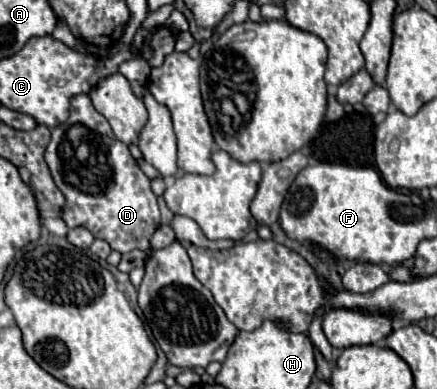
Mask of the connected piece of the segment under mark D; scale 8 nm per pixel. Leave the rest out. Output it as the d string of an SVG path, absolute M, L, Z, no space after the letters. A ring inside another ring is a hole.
M75 95L69 119L51 129L45 161L67 199L63 209L67 227L87 227L97 239L107 241L119 253L133 249L149 251L151 233L161 225L159 203L151 191L151 181L129 153L129 147L111 133L107 119L95 111L89 95ZM75 125L81 125L85 133L77 131L73 135L71 129Z

